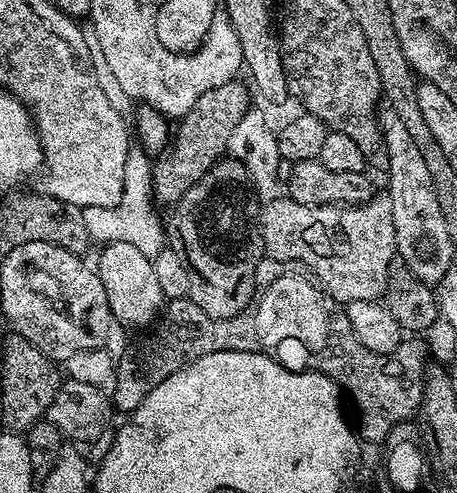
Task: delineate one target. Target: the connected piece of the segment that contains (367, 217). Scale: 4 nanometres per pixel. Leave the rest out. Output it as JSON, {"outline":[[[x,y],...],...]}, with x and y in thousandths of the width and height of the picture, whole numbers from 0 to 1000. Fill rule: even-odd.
{"outline":[[[821,394],[803,412],[698,420],[615,400],[584,410],[562,446],[580,515],[600,529],[659,533],[742,615],[827,611],[842,600],[871,505],[851,394]]]}

